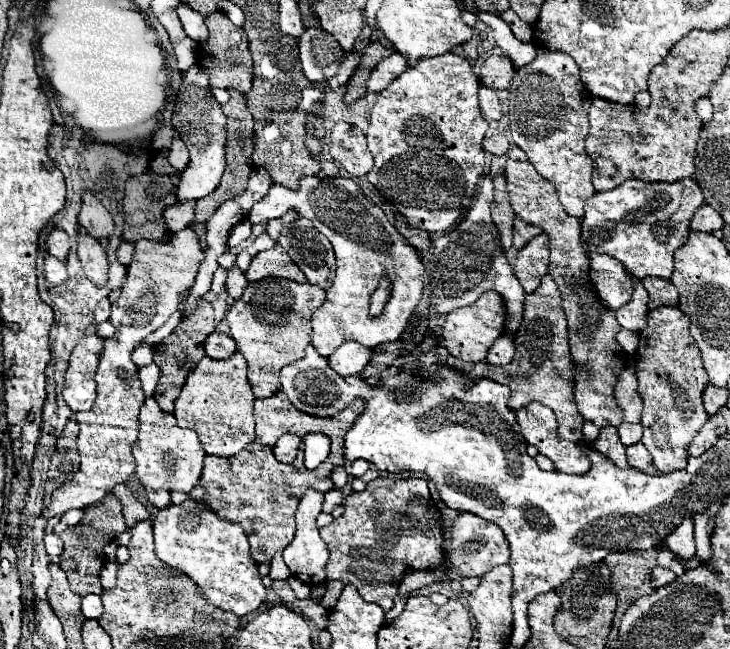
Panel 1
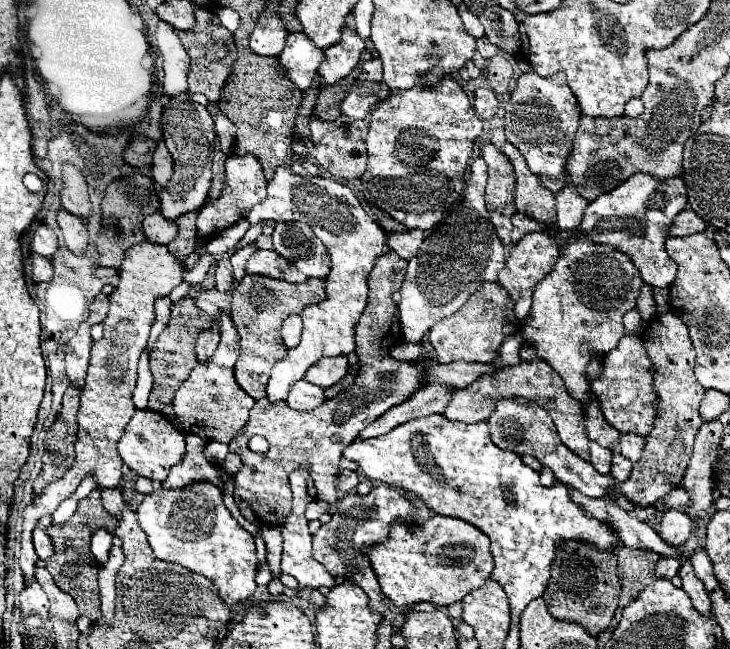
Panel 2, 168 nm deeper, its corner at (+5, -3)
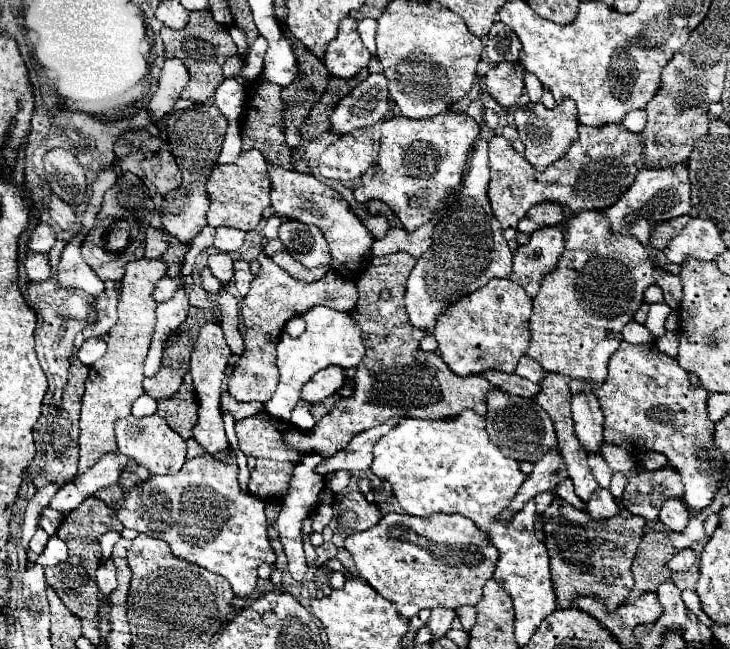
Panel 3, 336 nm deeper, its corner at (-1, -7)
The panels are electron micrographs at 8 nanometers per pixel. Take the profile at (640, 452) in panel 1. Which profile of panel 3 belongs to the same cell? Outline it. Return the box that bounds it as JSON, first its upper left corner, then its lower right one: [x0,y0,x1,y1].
[609,472,627,498]

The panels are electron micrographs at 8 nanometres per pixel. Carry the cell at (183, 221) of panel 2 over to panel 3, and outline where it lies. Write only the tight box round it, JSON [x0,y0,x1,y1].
[161,236,189,278]

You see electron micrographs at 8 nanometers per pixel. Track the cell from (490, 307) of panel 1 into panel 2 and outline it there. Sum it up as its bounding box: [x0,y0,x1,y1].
[429,282,521,364]

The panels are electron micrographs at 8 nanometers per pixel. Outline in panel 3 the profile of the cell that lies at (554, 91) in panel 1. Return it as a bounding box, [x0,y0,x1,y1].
[515,98,577,172]

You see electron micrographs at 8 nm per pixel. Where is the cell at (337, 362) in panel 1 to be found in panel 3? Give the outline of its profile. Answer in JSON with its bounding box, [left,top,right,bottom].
[301,368,343,404]

